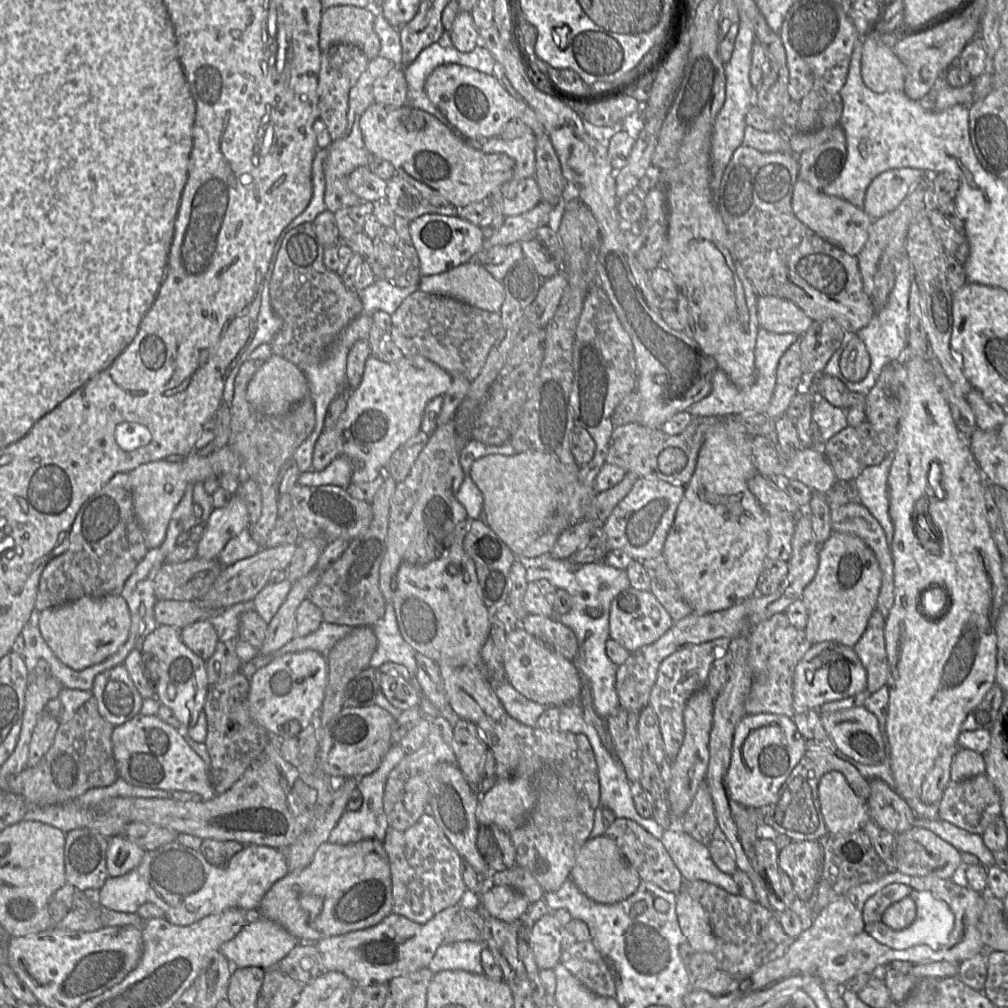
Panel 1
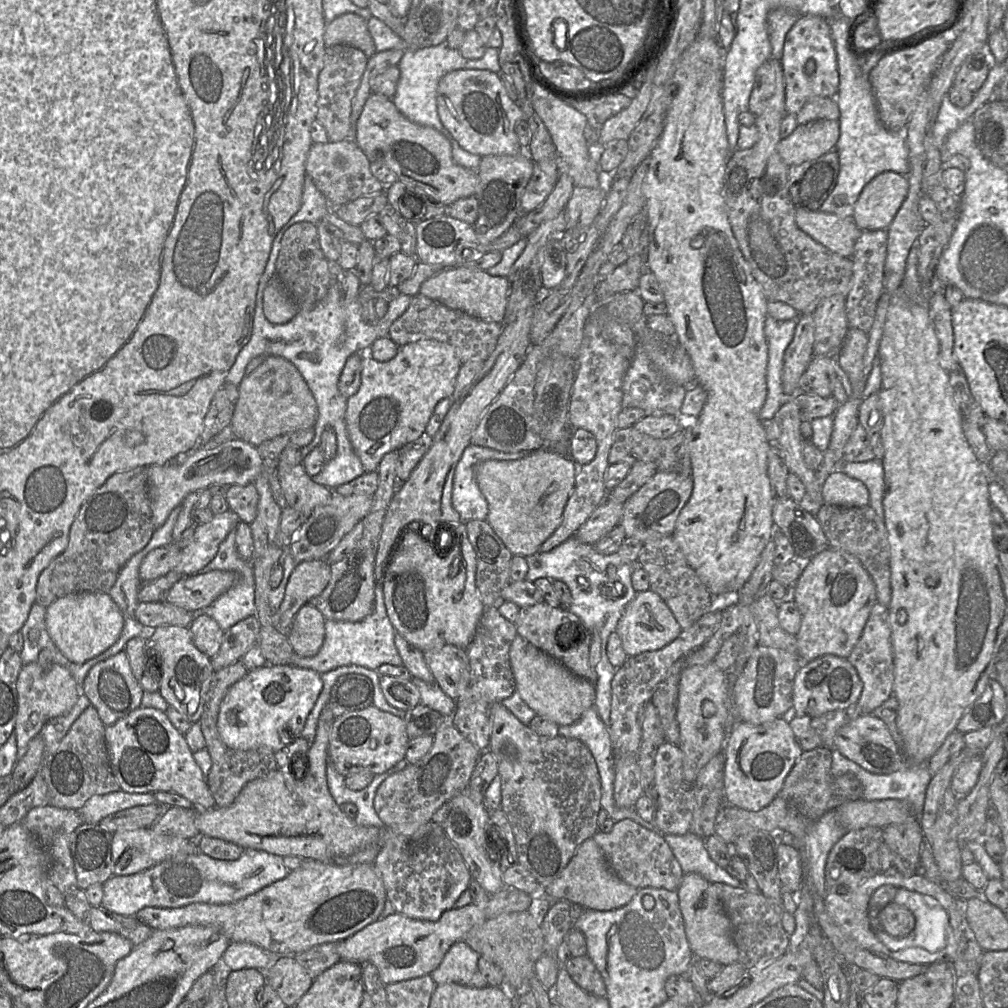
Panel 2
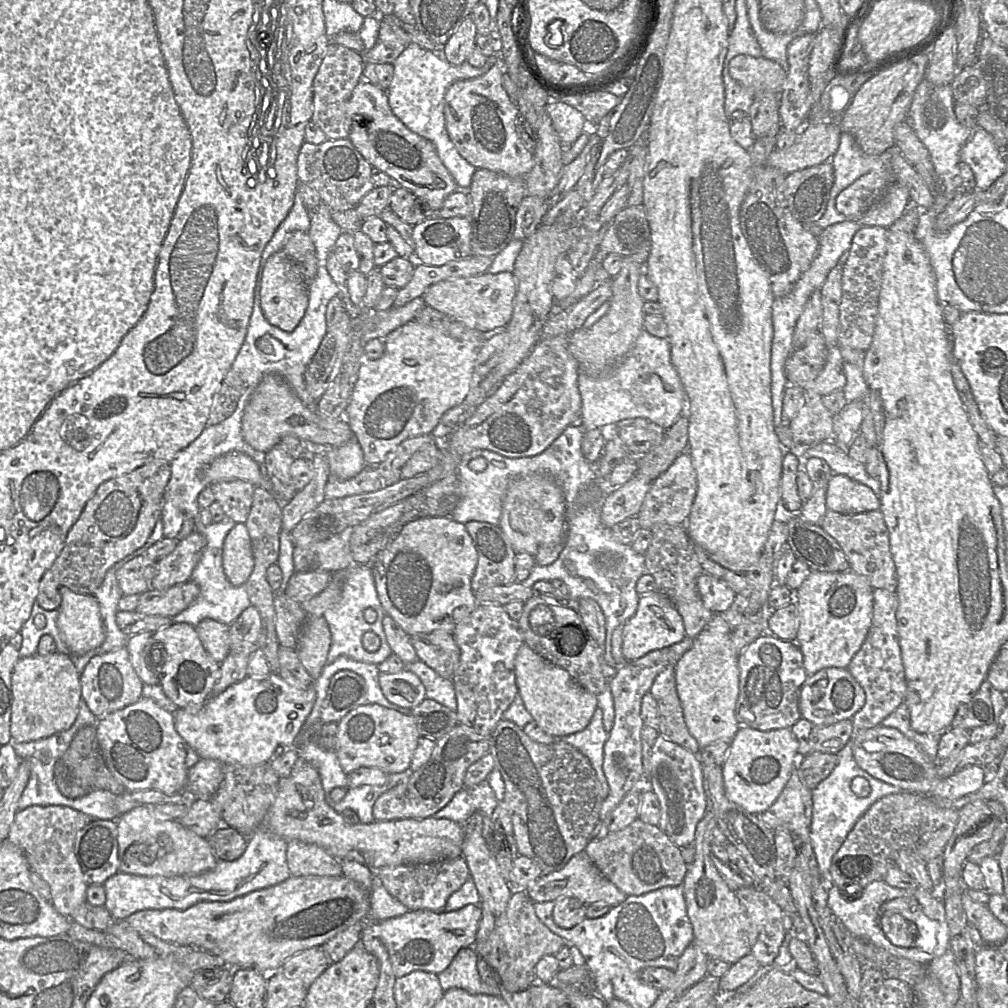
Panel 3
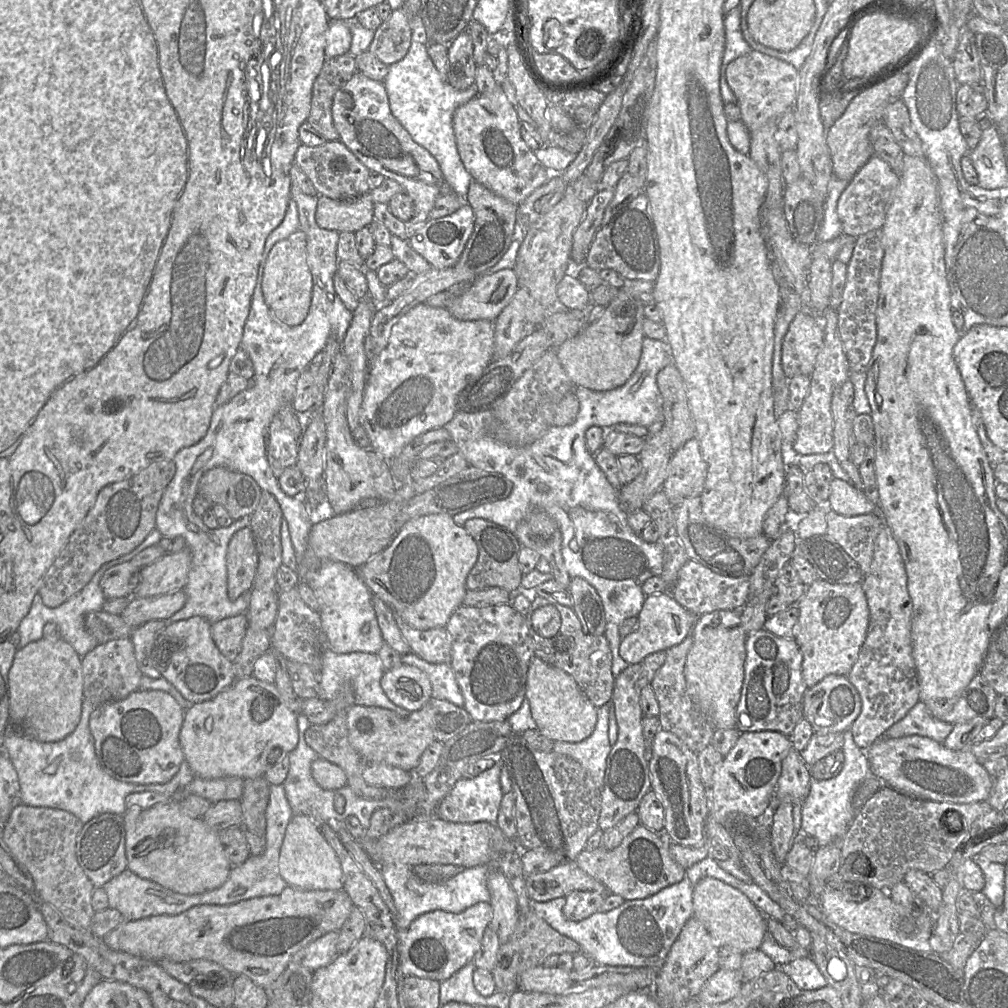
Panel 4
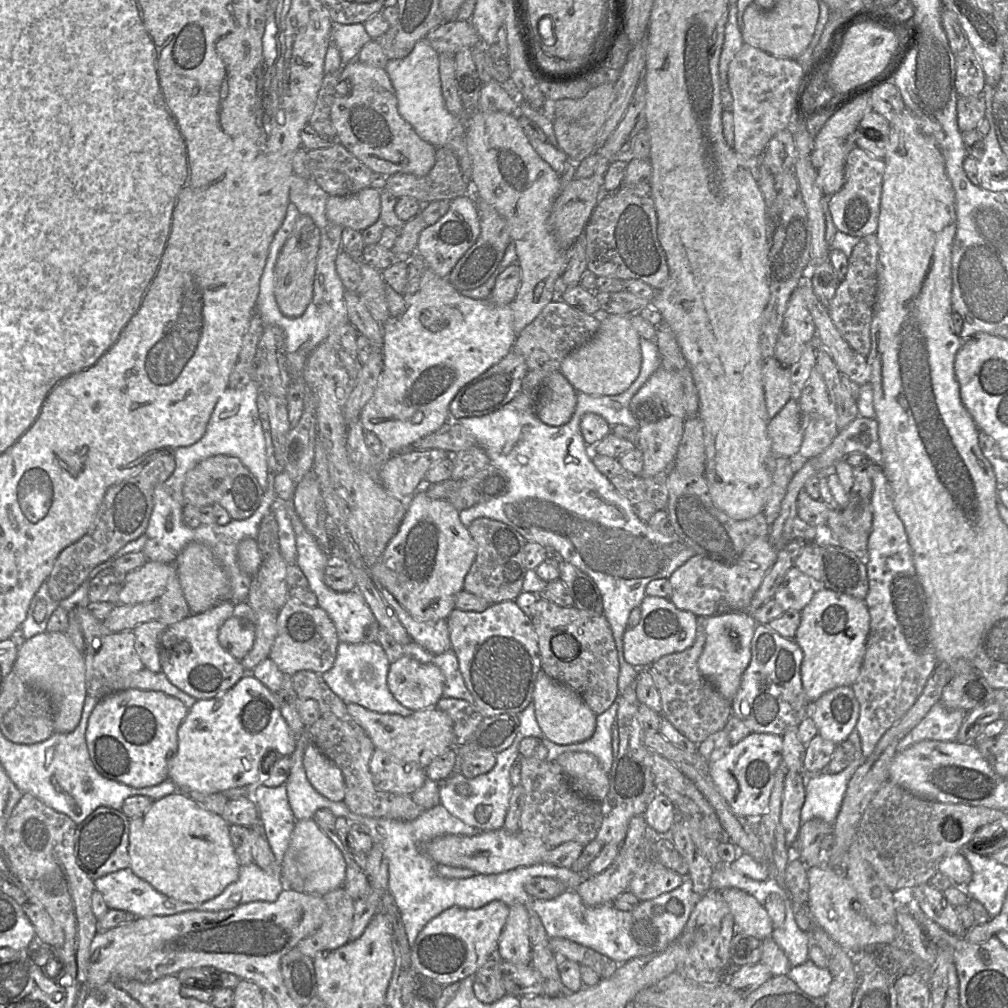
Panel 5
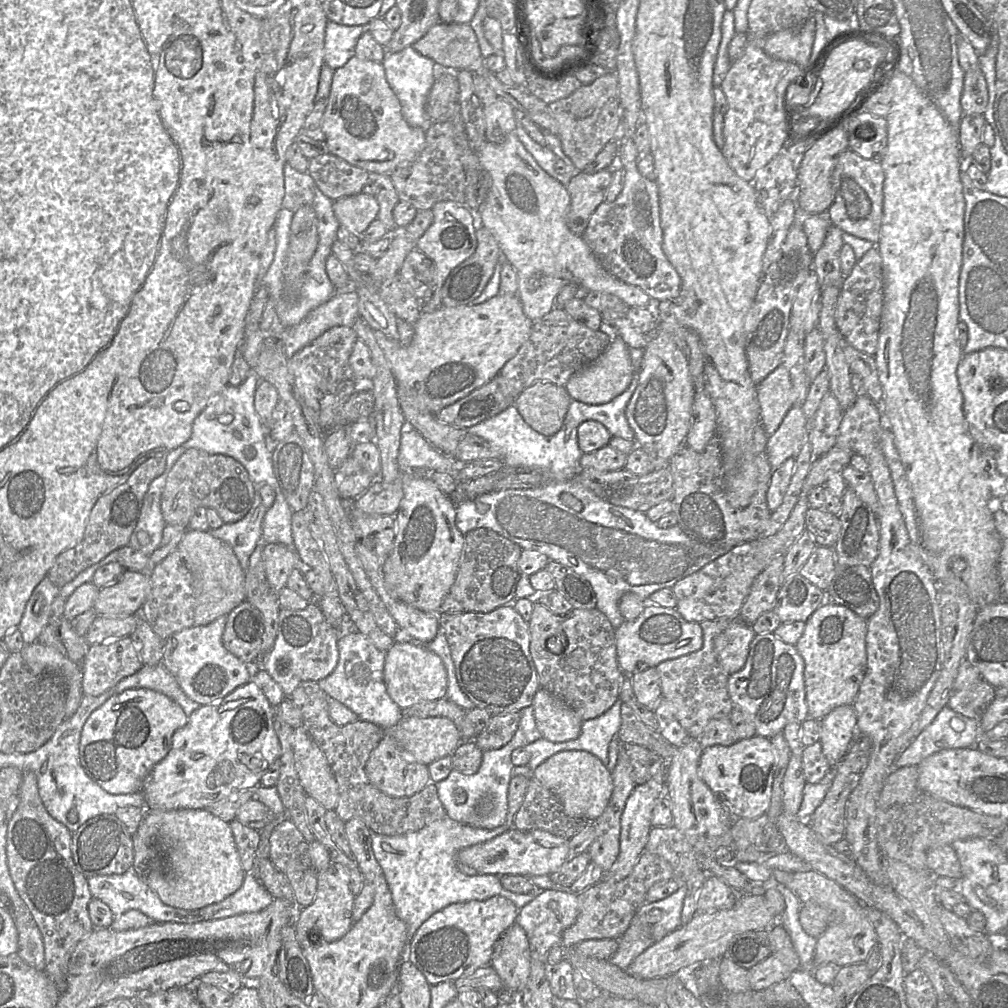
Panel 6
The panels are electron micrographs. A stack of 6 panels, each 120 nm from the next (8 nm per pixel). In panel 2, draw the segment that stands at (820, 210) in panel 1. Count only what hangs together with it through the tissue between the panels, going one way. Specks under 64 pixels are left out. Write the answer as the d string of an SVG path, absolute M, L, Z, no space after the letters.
M795 209L797 226L830 251L843 256L852 256L854 245L861 234L852 217L839 217L832 213Z

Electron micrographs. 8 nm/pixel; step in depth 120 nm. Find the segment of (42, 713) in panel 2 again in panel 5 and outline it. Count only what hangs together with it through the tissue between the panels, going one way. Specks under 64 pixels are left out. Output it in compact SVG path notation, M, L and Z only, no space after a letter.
M65 633L37 634L17 648L13 669L27 685L45 692L54 708L54 733L67 734L75 730L81 719L85 697L84 656Z

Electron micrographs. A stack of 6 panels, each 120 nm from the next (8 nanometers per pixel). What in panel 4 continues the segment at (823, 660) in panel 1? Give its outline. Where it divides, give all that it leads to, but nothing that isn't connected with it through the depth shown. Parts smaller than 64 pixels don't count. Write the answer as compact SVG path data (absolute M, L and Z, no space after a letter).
M830 674L813 687L807 687L804 693L803 717L810 722L814 733L844 733L850 729L861 710L860 695L847 676Z

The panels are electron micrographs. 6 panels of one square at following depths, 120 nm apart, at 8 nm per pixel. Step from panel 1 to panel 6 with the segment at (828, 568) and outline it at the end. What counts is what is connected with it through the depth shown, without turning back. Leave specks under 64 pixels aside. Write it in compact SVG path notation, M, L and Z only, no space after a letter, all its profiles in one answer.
M834 602L821 604L807 619L795 646L804 660L808 717L821 720L839 706L853 705L866 673L867 631L868 620Z

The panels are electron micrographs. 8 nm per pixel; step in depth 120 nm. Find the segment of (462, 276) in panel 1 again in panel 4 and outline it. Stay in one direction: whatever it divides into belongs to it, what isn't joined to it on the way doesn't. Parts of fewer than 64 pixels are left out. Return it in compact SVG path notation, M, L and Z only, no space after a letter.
M503 269L492 275L478 277L456 295L446 308L458 320L495 321L517 289L518 280L514 269Z

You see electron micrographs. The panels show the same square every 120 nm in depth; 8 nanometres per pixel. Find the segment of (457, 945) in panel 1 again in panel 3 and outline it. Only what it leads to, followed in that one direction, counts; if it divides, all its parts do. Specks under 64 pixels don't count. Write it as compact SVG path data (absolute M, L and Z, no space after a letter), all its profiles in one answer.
M473 947L460 949L450 965L437 975L442 990L445 992L451 988L460 988L472 994L501 996L510 1002L511 994L501 986L490 986L482 981L477 971L478 959Z

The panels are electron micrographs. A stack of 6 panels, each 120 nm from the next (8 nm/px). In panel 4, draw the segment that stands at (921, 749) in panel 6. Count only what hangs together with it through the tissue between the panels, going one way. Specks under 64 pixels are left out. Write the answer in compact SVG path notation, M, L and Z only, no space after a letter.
M919 701L903 719L887 729L884 735L887 738L919 735L943 743L952 731L953 726L948 722L933 717L927 706Z

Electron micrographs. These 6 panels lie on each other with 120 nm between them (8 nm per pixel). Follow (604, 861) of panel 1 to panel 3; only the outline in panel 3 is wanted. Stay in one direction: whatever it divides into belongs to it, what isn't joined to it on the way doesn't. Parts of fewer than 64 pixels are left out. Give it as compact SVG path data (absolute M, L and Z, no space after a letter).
M585 850L572 856L562 869L540 876L526 888L525 892L533 902L555 901L562 897L575 897L585 904L605 902L611 907L622 903L627 898L625 893L601 874Z

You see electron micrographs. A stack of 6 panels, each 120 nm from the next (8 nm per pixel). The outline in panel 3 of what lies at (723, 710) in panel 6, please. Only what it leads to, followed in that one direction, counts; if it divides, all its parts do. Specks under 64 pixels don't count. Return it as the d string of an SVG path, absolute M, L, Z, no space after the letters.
M675 666L666 667L656 676L650 693L658 707L659 734L697 755L701 748L689 733L684 721L676 690Z

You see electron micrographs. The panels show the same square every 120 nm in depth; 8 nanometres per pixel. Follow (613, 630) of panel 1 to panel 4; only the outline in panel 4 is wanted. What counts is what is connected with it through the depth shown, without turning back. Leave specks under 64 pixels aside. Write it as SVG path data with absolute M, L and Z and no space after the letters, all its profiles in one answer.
M663 592L646 596L637 618L636 628L622 638L619 647L620 656L629 664L639 663L652 653L666 651L680 644L692 634L697 617L683 608L670 593Z

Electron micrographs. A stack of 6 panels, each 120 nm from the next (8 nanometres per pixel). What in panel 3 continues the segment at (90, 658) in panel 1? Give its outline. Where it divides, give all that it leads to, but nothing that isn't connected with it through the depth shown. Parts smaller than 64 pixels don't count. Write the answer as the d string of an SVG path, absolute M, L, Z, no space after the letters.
M66 587L60 588L62 601L58 607L57 627L72 653L84 655L98 648L105 640L99 603L93 594L75 593Z

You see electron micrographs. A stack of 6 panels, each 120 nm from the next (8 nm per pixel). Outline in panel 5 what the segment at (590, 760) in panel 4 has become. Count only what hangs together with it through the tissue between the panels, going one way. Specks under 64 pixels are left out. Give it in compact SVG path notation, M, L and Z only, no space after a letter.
M618 702L613 704L602 714L596 717L596 729L588 740L568 745L558 745L545 737L541 739L542 744L547 748L546 760L556 761L560 754L565 752L586 752L595 756L602 769L609 773L613 764L612 755L612 726L616 722Z

